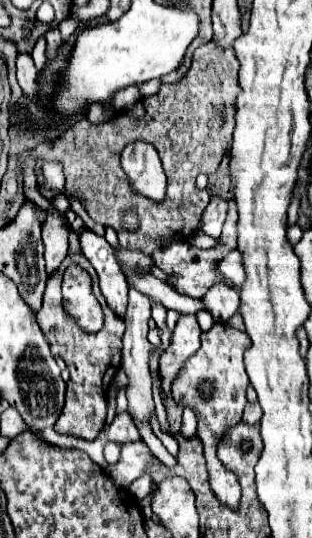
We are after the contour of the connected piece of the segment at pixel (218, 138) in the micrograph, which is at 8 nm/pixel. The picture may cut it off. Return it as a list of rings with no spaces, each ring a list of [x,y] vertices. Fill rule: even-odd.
[[[207,42],[195,50],[193,66],[177,84],[161,84],[157,94],[143,98],[133,110],[119,112],[119,116],[107,122],[91,124],[91,132],[89,120],[79,118],[53,142],[53,146],[37,144],[35,148],[21,152],[21,172],[27,156],[61,162],[65,190],[83,204],[95,222],[111,226],[117,233],[119,244],[127,250],[151,254],[157,248],[169,246],[171,242],[163,242],[167,238],[191,238],[199,230],[201,216],[209,204],[207,188],[199,190],[195,178],[201,172],[217,172],[221,158],[233,140],[237,112],[233,100],[237,100],[237,94],[241,92],[237,76],[239,64],[235,52],[231,48],[219,50],[215,42]],[[135,140],[153,144],[163,162],[169,184],[167,196],[159,204],[149,204],[147,198],[139,198],[139,194],[129,188],[129,182],[123,182],[123,176],[119,176],[121,148]],[[127,212],[135,212],[139,218],[139,228],[135,232],[121,229],[121,220]]]

